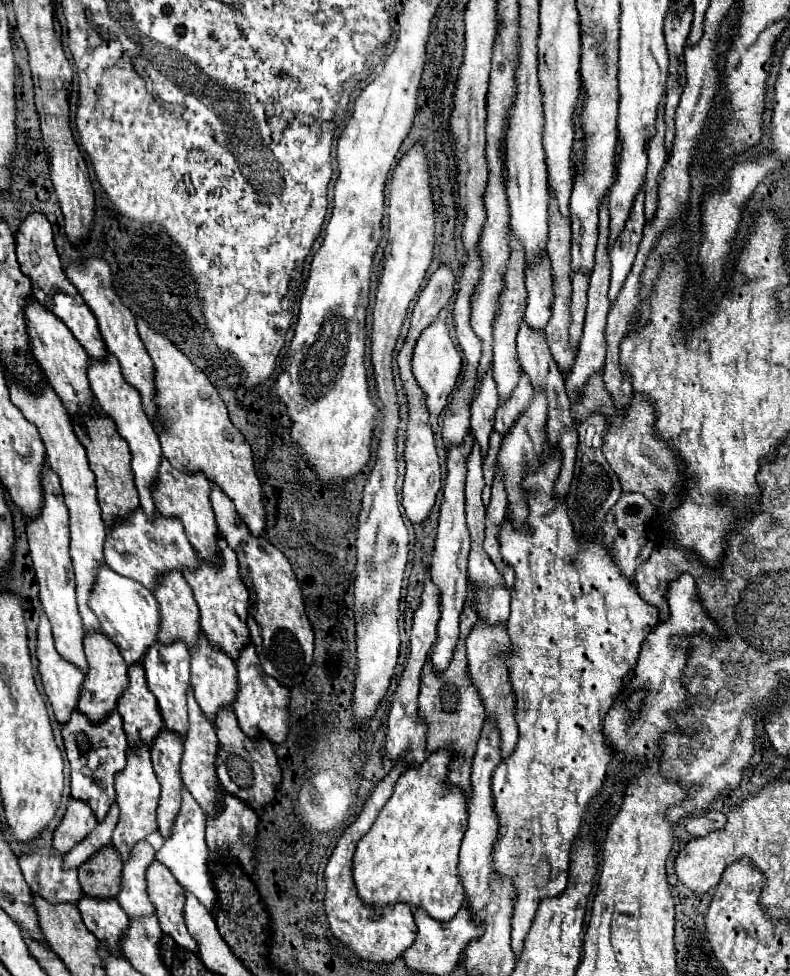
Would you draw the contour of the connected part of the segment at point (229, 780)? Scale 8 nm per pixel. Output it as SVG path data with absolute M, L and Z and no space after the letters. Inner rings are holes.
M232 707L220 709L220 713L216 713L216 733L218 733L216 773L218 773L222 787L228 793L246 801L252 809L270 803L274 799L274 791L282 779L280 765L278 765L272 743L268 739L264 739L264 735L258 735L254 739L244 735Z

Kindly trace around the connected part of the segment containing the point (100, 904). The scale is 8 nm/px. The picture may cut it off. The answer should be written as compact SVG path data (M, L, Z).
M82 893L78 909L88 931L92 931L98 941L104 941L112 949L112 953L120 953L118 939L128 927L128 915L120 907L120 903L116 899L100 901Z

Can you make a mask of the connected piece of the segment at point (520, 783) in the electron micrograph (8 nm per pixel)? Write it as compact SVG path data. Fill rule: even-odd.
M550 451L540 473L530 473L524 479L530 507L528 525L532 527L532 533L514 531L508 519L500 529L502 557L516 571L516 583L510 591L512 613L506 623L510 635L506 665L516 695L514 717L520 737L514 753L506 761L500 761L492 775L494 813L498 817L492 867L498 877L512 879L516 891L512 911L512 951L516 959L522 955L524 937L530 931L540 901L566 889L570 875L570 847L580 837L580 827L586 819L588 807L602 789L606 765L613 757L602 735L604 715L608 713L610 703L616 703L616 697L624 693L630 671L636 667L640 647L646 635L660 621L658 611L642 601L636 587L620 575L602 543L576 541L576 533L566 515L566 505L552 493L558 471L558 453ZM542 859L550 863L550 875L544 887L536 887L534 877Z

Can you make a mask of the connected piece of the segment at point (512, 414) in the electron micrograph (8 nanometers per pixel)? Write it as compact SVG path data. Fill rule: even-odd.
M522 373L520 377L520 383L516 387L516 391L510 395L510 399L502 405L498 405L496 409L496 431L500 435L508 435L512 425L516 423L516 419L528 409L528 403L532 401L532 395L534 395L534 389L528 381L528 377Z

